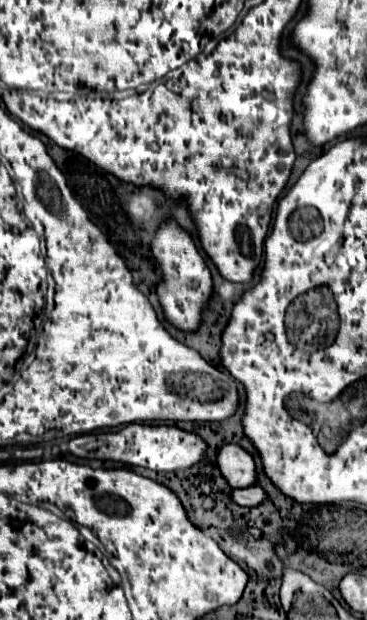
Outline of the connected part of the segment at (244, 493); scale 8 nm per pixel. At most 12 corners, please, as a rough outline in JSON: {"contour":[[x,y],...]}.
{"contour":[[259,484],[237,488],[231,496],[241,506],[259,506],[267,492]]}

